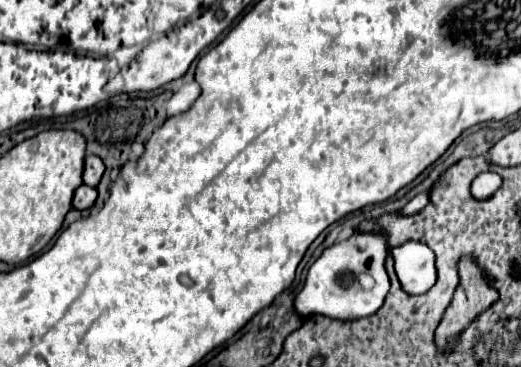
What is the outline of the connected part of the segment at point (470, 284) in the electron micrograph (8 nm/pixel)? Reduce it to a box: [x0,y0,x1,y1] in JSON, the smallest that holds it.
[437,258,499,350]

